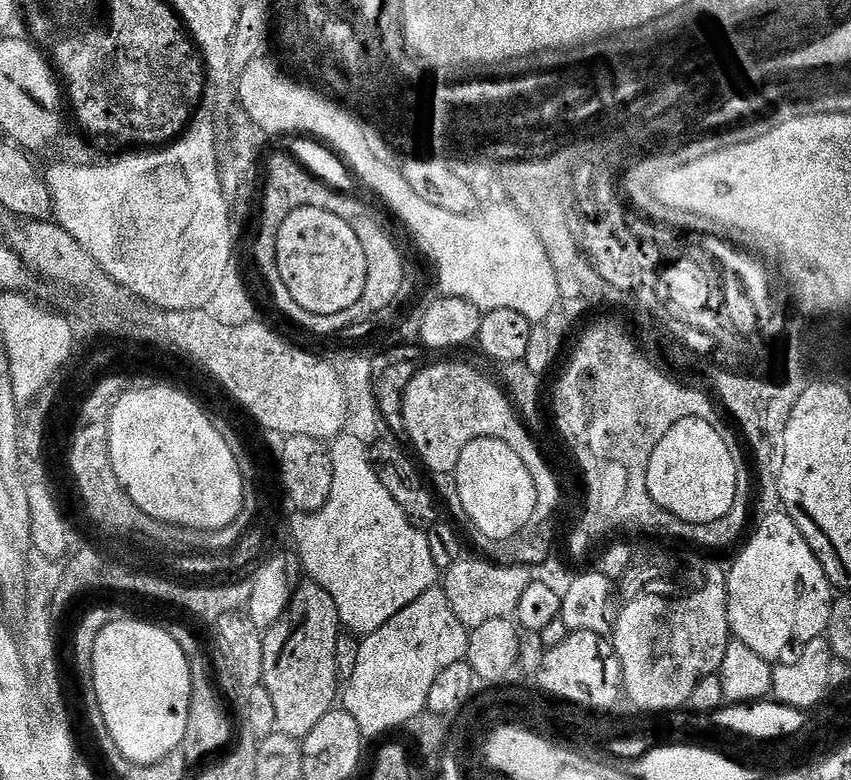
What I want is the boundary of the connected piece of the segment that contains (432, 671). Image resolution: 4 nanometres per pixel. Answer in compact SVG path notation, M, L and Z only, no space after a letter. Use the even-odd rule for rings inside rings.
M443 587L431 588L426 590L426 594L409 600L406 610L393 611L381 624L384 625L377 632L370 633L361 642L360 649L356 652L352 677L348 680L348 689L345 692L343 689L342 692L343 711L349 712L354 722L358 722L358 730L364 738L380 736L391 728L403 729L410 718L427 709L434 678L438 678L438 674L442 674L446 666L459 664L468 655L469 629L458 622L454 610L450 610L450 602Z

